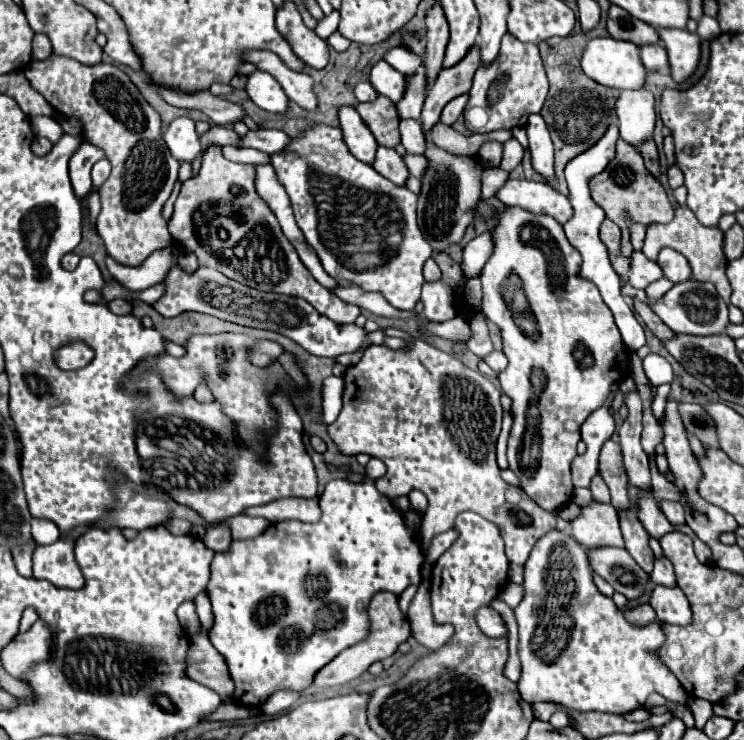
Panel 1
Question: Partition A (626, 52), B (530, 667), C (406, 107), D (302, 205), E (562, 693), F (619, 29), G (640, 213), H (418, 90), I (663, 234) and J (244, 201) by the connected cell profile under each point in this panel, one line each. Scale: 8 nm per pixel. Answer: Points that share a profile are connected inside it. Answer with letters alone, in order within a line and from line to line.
A
B E
C H
D
F
G
I
J

